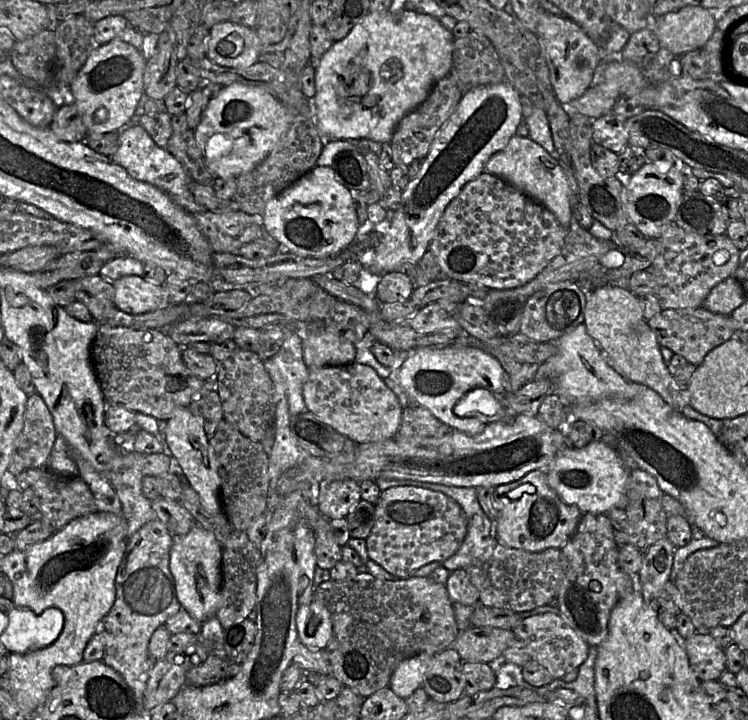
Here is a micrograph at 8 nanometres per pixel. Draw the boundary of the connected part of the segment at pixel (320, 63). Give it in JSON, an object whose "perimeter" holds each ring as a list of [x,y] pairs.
{"perimeter":[[[397,11],[390,12],[369,12],[361,22],[359,22],[344,39],[334,42],[330,49],[316,61],[315,88],[313,96],[317,109],[317,129],[320,136],[325,141],[370,139],[381,143],[390,142],[400,120],[410,111],[418,107],[426,100],[433,86],[451,72],[452,50],[454,38],[452,33],[444,28],[440,22],[424,13],[416,11]]]}

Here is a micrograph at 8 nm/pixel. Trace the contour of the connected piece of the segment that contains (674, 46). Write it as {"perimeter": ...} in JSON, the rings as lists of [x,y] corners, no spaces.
{"perimeter":[[[686,6],[660,17],[650,17],[650,26],[660,46],[677,57],[702,49],[716,30],[713,11],[701,6]]]}

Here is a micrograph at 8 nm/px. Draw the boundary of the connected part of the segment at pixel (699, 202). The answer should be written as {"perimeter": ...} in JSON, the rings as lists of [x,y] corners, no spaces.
{"perimeter":[[[700,191],[684,193],[679,202],[674,223],[697,235],[722,235],[731,219],[724,204]]]}

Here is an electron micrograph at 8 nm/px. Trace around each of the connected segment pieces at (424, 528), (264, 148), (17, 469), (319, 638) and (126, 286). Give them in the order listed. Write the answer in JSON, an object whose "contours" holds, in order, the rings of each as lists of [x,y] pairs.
{"contours":[[[[396,486],[383,490],[375,504],[375,524],[365,539],[369,558],[397,578],[457,552],[467,533],[467,519],[459,504],[439,491]]],[[[239,84],[224,86],[217,97],[210,99],[201,122],[195,128],[195,138],[205,166],[214,178],[231,178],[250,171],[277,145],[290,125],[290,113],[268,92]]],[[[37,392],[28,396],[23,414],[23,427],[15,440],[8,469],[17,476],[28,468],[47,466],[57,432],[52,415]]],[[[315,598],[311,603],[299,608],[296,625],[300,642],[313,651],[325,649],[331,639],[331,614],[324,604]]],[[[129,275],[112,283],[113,302],[117,309],[128,314],[144,314],[166,308],[167,293],[163,285],[142,276]]]]}

